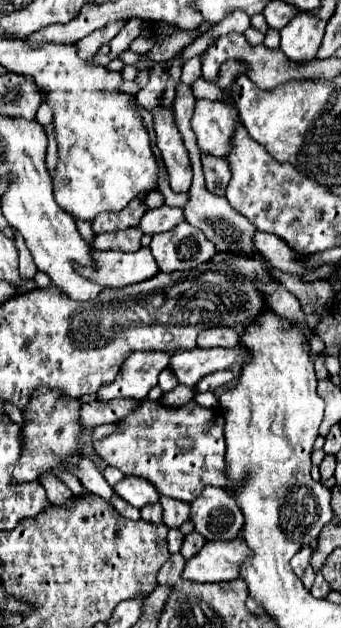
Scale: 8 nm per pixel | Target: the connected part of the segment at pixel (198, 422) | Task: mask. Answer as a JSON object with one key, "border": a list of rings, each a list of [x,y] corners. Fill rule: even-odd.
{"border":[[[143,400],[141,410],[135,410],[133,414],[129,414],[129,418],[123,418],[109,438],[95,442],[95,452],[109,466],[119,468],[125,476],[139,476],[149,480],[161,496],[191,504],[203,492],[205,486],[233,490],[233,482],[229,482],[225,476],[225,438],[221,430],[223,430],[221,412],[203,408],[195,400],[187,402],[181,408],[165,408],[161,402]]]}

